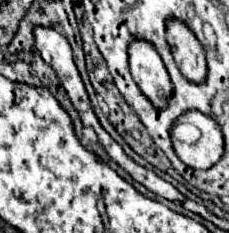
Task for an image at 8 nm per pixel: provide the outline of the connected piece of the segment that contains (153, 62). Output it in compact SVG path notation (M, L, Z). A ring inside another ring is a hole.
M133 40L129 46L129 66L139 90L155 108L165 108L173 96L173 84L157 50L143 40Z

